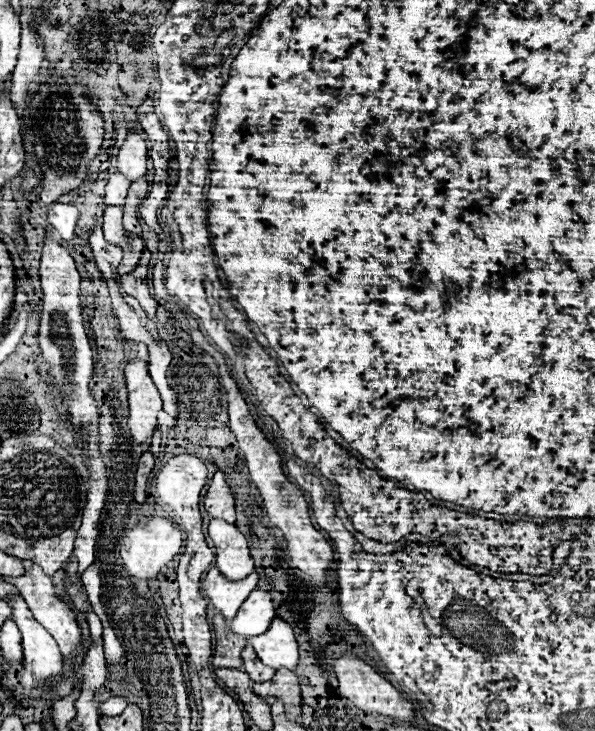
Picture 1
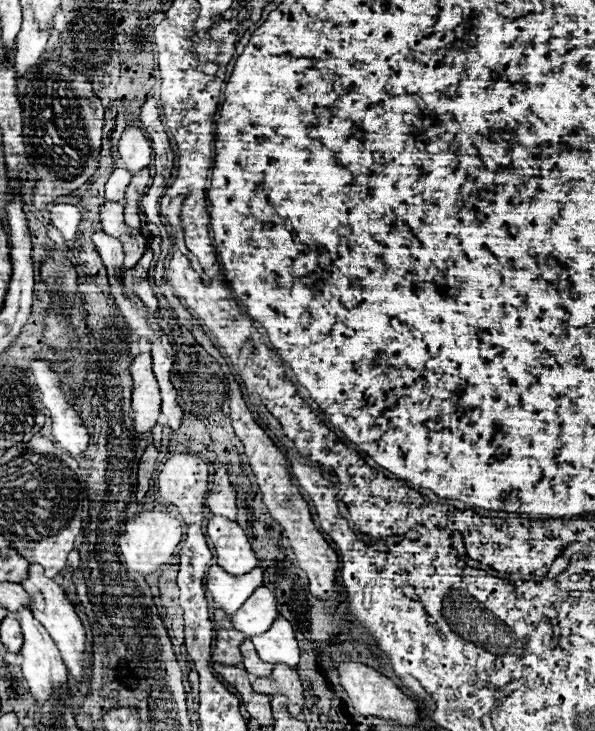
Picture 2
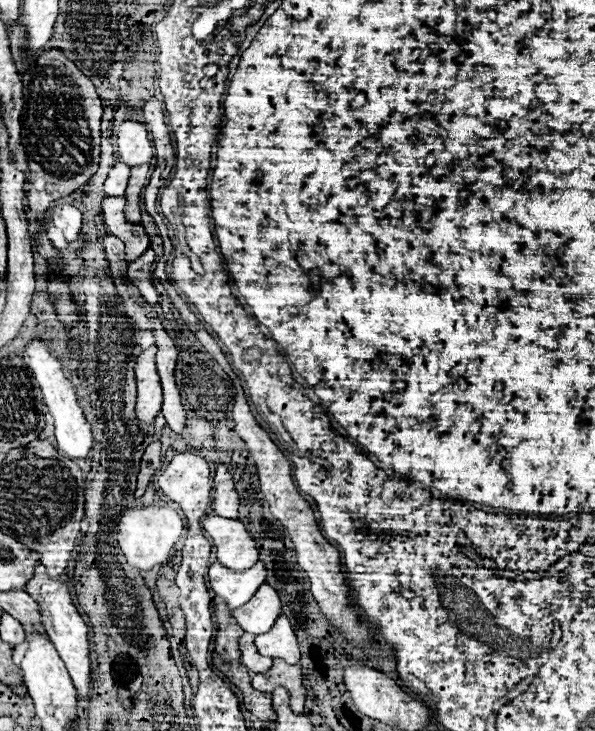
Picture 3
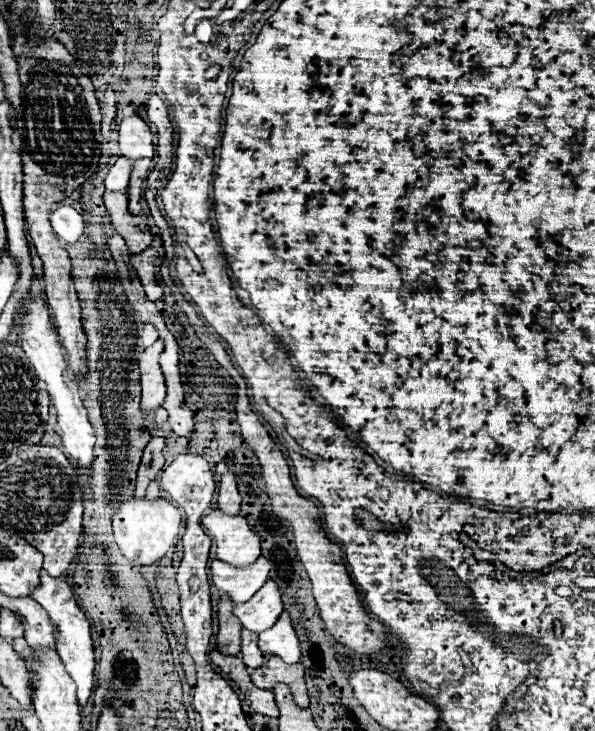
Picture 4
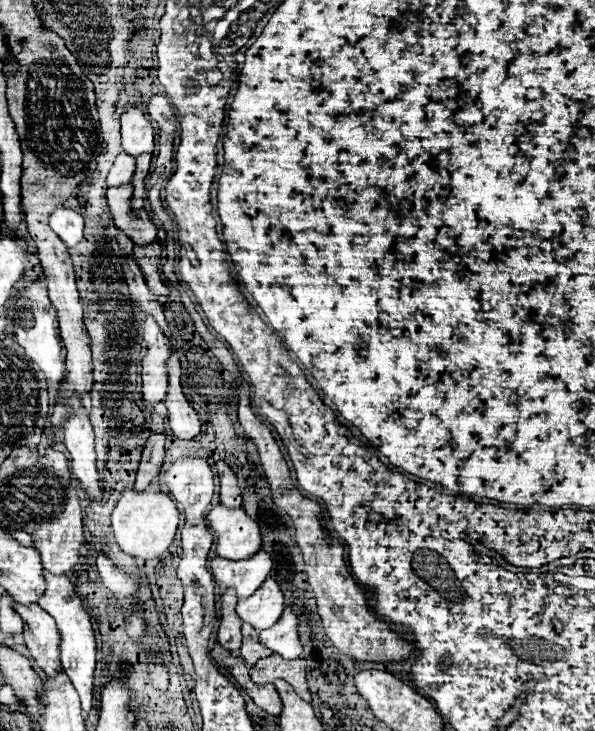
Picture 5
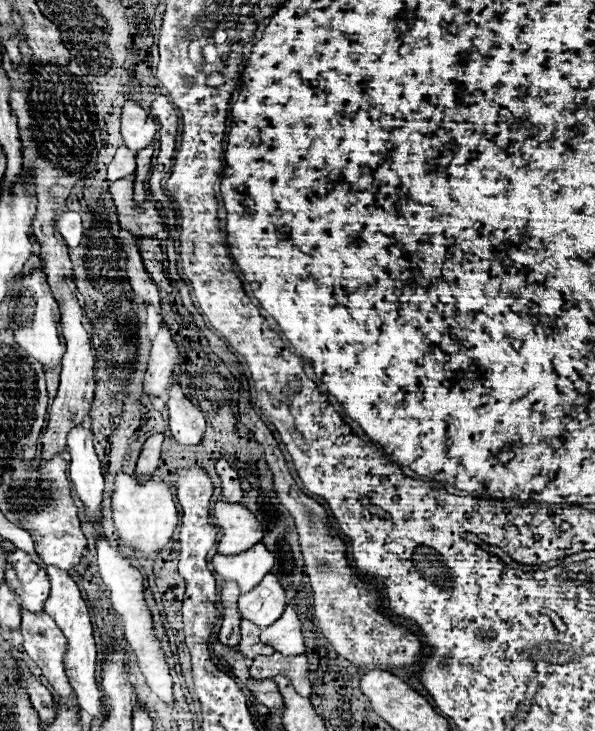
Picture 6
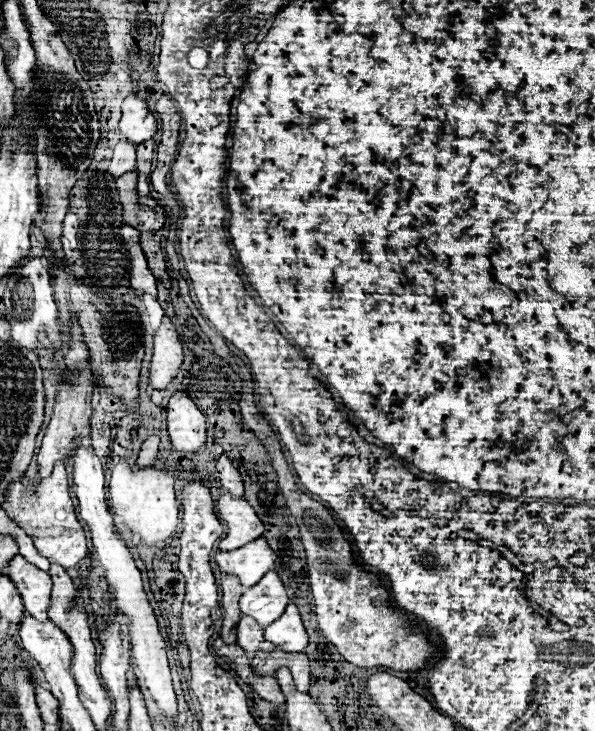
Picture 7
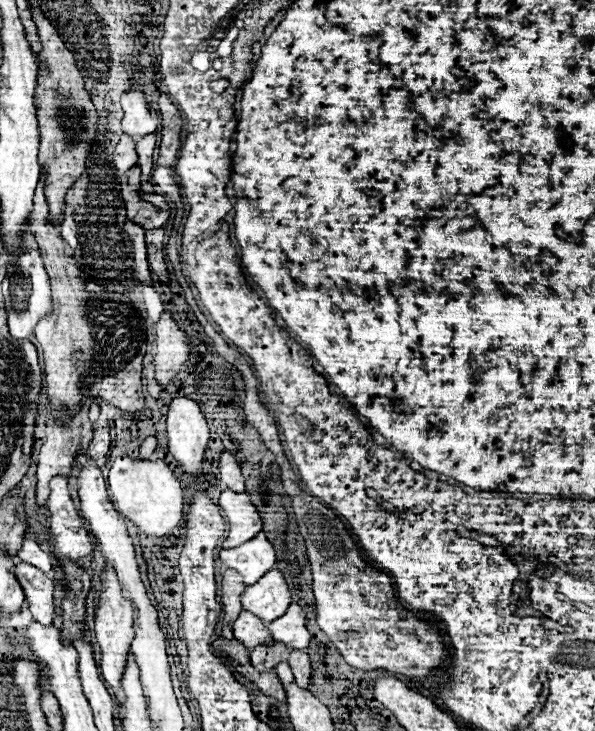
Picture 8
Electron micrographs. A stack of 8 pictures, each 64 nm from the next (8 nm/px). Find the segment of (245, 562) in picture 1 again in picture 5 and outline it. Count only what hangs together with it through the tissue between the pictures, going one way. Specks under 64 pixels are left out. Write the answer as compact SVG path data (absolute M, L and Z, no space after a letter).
M216 504L206 516L206 524L216 534L216 552L222 558L248 558L260 550L258 524L242 508Z

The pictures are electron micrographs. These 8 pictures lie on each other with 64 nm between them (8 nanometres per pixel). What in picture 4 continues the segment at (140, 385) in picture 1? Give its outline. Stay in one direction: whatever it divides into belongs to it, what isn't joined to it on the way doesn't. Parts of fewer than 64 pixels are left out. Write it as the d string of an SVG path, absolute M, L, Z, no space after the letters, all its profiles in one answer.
M158 340L154 346L146 348L140 356L140 384L142 384L142 410L156 410L162 406L166 396L166 382L160 368L160 354L164 352L164 342Z

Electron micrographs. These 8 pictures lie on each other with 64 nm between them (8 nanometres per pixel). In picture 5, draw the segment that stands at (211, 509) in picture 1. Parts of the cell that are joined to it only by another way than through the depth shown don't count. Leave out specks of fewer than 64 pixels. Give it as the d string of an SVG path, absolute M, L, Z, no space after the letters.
M220 460L216 462L216 472L220 478L220 502L228 508L240 508L242 506L242 494L236 482L236 474L230 470L230 466Z

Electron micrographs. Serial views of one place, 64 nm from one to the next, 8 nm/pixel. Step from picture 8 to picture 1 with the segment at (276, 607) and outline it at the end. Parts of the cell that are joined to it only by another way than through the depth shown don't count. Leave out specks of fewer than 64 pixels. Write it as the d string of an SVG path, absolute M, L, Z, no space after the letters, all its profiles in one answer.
M254 590L240 606L238 614L230 622L230 628L236 634L252 638L252 636L264 634L270 628L274 618L276 618L276 612L274 612L270 594L264 590Z

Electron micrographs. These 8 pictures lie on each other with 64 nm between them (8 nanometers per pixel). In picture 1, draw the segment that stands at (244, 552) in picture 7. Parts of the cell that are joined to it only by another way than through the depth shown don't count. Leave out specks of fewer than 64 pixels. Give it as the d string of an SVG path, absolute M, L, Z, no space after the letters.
M210 568L204 578L206 586L202 582L202 590L210 598L212 606L230 622L242 606L244 598L248 598L248 594L258 586L258 578L258 572L252 572L248 578L228 580L224 574L220 574L218 568Z

